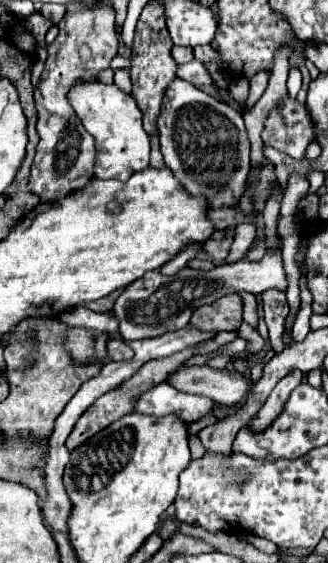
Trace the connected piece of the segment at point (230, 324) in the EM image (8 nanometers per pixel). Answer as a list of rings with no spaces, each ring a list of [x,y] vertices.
[[[238,294],[224,296],[210,306],[200,306],[192,314],[192,324],[200,330],[214,332],[236,332],[242,324],[242,298]]]

